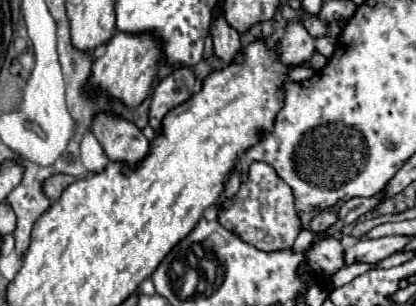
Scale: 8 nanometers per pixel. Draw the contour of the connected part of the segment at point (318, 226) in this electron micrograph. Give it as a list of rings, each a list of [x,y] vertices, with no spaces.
[[[324,210],[310,222],[310,226],[314,232],[326,232],[330,226],[336,224],[336,220],[338,220],[336,210]]]

